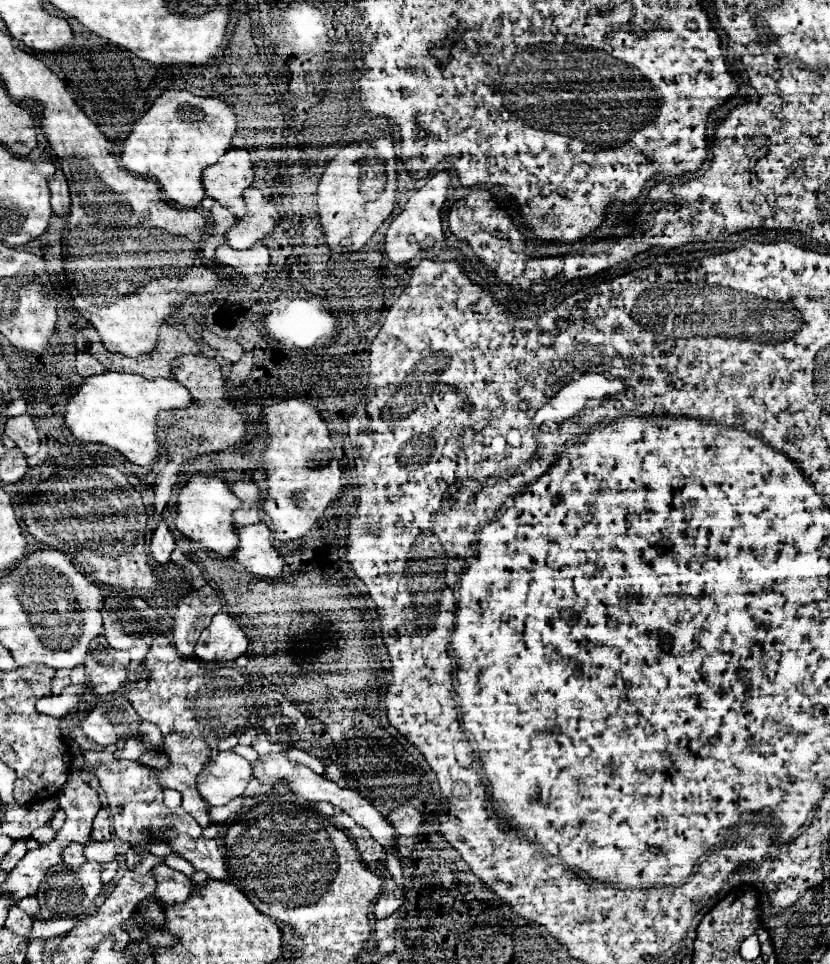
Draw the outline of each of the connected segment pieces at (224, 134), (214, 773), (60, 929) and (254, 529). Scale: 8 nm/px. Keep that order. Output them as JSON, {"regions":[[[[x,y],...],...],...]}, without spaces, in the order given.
{"regions":[[[[168,90],[154,100],[152,108],[128,132],[120,154],[122,166],[160,182],[174,206],[196,208],[206,196],[200,180],[202,170],[230,148],[236,124],[232,108],[220,98],[200,98],[186,90]]],[[[220,752],[214,762],[202,768],[196,776],[196,786],[210,806],[224,806],[232,798],[242,796],[252,778],[252,766],[248,760],[234,752]]],[[[62,918],[62,920],[36,920],[34,928],[28,934],[28,942],[30,938],[54,938],[54,936],[62,936],[66,932],[70,932],[76,926],[76,918]]],[[[258,522],[250,526],[236,526],[236,532],[240,542],[232,556],[252,574],[278,580],[282,574],[284,558],[276,548],[270,546],[270,528]]]]}

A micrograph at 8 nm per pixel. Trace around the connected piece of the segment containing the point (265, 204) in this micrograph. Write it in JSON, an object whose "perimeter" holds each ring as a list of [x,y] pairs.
{"perimeter":[[[248,188],[244,192],[244,200],[248,212],[236,220],[232,230],[226,232],[226,244],[234,250],[246,250],[266,238],[280,220],[276,206],[264,198],[258,188]]]}

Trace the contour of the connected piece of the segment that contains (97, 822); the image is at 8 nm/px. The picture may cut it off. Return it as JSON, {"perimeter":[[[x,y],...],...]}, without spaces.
{"perimeter":[[[104,808],[94,818],[90,840],[92,842],[106,842],[106,840],[110,840],[110,816],[108,816],[108,812]]]}

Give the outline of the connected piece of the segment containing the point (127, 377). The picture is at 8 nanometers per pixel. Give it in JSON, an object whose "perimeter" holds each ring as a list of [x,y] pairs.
{"perimeter":[[[112,372],[84,378],[76,392],[72,392],[66,408],[66,428],[78,442],[104,444],[138,466],[152,466],[158,462],[160,444],[156,440],[156,414],[170,408],[186,408],[192,402],[190,392],[174,378],[144,378],[140,374]]]}

